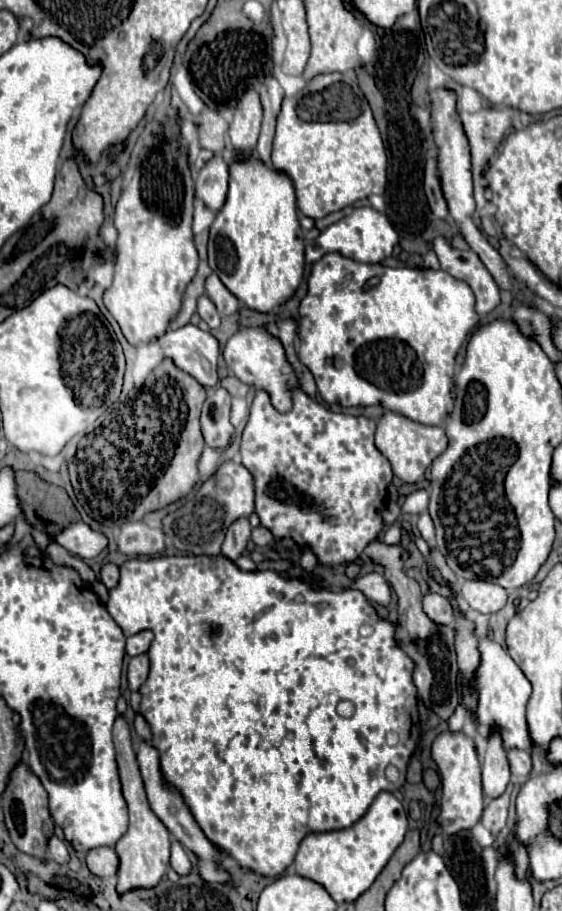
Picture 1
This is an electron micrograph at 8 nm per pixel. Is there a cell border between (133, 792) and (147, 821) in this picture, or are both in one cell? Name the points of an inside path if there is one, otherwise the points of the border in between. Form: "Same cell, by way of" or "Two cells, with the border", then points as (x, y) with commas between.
Same cell, by way of (140, 807)

